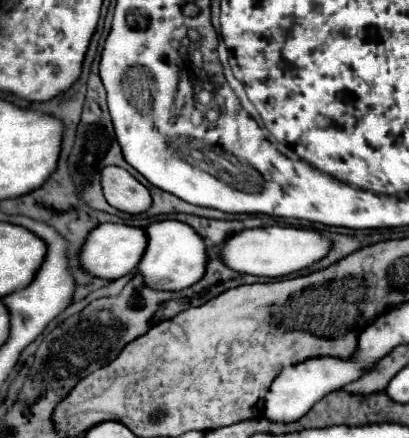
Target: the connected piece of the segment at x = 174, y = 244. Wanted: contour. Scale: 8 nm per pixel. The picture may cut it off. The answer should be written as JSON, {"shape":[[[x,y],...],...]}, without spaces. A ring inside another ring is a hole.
{"shape":[[[158,221],[144,227],[144,233],[146,233],[148,243],[138,263],[138,273],[144,277],[144,285],[148,285],[150,289],[160,289],[160,291],[182,291],[202,279],[206,271],[206,249],[204,249],[202,237],[190,225],[180,223],[180,221]]]}

